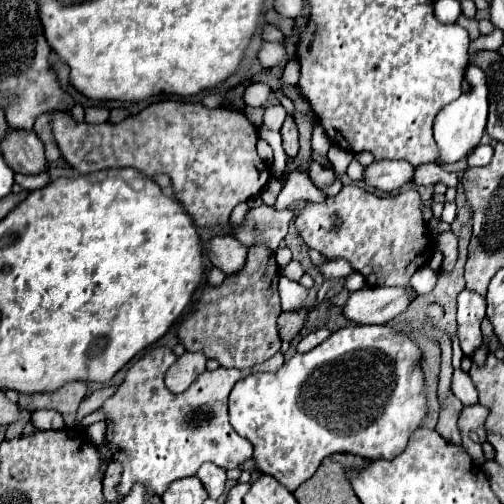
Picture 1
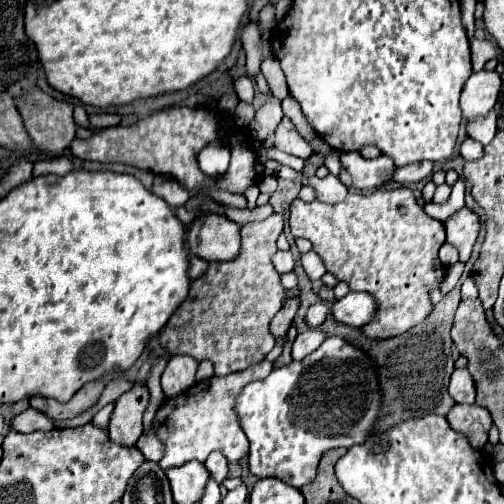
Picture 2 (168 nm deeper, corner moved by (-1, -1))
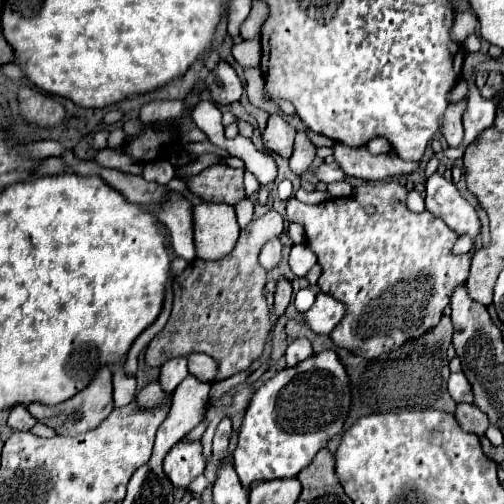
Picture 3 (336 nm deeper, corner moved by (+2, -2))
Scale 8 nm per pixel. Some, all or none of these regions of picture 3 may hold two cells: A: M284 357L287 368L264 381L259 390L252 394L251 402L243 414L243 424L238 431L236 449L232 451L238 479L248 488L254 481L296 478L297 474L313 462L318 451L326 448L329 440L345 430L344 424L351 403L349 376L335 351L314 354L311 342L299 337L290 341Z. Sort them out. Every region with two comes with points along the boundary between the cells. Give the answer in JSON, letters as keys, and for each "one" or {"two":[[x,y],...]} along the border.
{"A":{"two":[[314,354],[311,354],[300,363],[287,368]]}}

